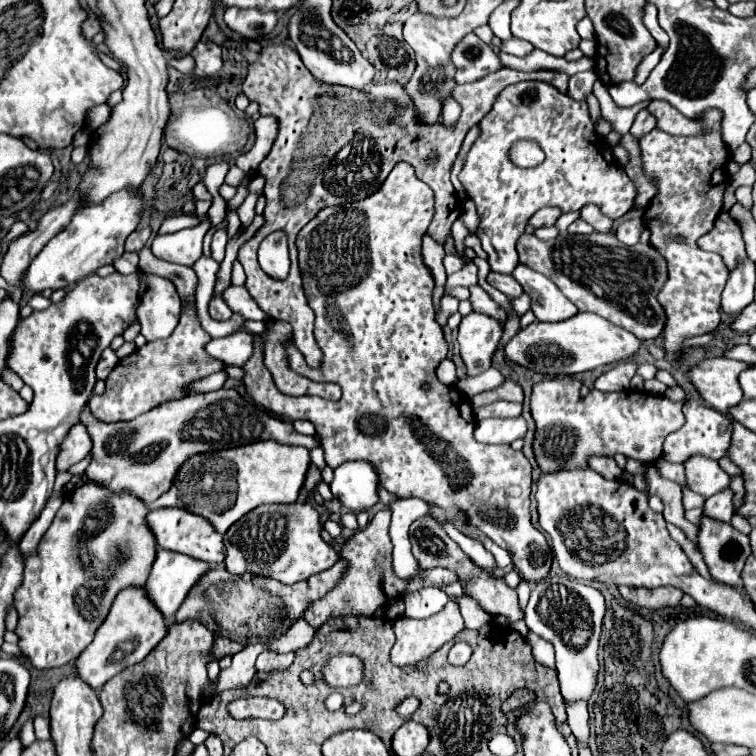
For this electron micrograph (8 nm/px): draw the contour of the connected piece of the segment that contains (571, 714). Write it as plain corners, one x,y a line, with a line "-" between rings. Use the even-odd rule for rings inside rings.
581,700
567,704
567,723
569,724
578,743
588,746
590,729
588,725
589,713
587,702

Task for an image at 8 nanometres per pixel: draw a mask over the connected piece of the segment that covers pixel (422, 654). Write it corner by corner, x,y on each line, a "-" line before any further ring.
451,600
439,614
425,618
425,620
409,620
409,618
397,618
395,622
395,634
397,634
397,642
391,650
391,662
397,666
407,666
407,664
417,664
421,660
425,660
427,656
431,656
435,650
439,650
445,642
453,640
455,634
459,634
463,630
463,618
459,614
457,604

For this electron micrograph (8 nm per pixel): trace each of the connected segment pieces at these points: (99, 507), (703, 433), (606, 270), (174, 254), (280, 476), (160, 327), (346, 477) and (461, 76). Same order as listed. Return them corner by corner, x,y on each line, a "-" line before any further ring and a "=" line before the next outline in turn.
87,482
65,496
37,546
37,554
23,554
23,584
15,590
15,608
19,614
15,634
19,636
17,646
21,654
25,654
35,668
57,668
75,660
91,644
115,596
123,588
141,588
145,584
155,560
155,536
145,526
147,512
147,506
135,496
127,492
113,494
95,482
=
687,400
683,404
683,414
685,414
685,424
681,430
669,434
663,444
663,460
673,462
673,464
683,464
691,456
707,456
711,460
721,460
723,456
729,454
729,444
731,444
731,432
733,432
733,422
727,420
721,412
715,412
709,406
699,404
697,400
=
525,232
517,240
517,252
521,264
555,280
555,286
579,308
579,312
595,312
615,326
639,336
643,342
663,334
667,316
663,316
657,294
667,282
667,260
663,260
655,248
645,244
629,248
613,234
599,232
589,236
563,232
555,240
539,240
535,234
=
201,222
195,228
179,230
175,234
155,236
151,244
151,252
167,262
193,266
201,258
201,244
207,230
209,230
209,222
=
273,440
189,456
183,468
179,468
171,488
159,496
159,500
155,500
149,510
177,506
203,516
219,534
225,534
233,522
261,504
295,502
309,462
311,458
307,448
279,444
=
141,274
139,308
141,334
147,340
167,338
175,330
181,313
181,300
175,285
168,279
=
345,462
335,468
331,482
333,496
353,512
377,504
377,472
367,462
=
467,34
453,50
455,64
455,82
465,84
479,80
489,72
503,68
499,56
489,44
483,44
475,34

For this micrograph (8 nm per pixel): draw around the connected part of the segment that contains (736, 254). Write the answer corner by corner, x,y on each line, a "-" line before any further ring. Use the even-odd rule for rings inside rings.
727,212
719,214
715,228
705,236
701,236
699,244
703,250
717,252
719,256
723,256
723,262
731,268
735,268
739,258
747,256
745,244
741,238
741,228
735,224
735,220
731,220

